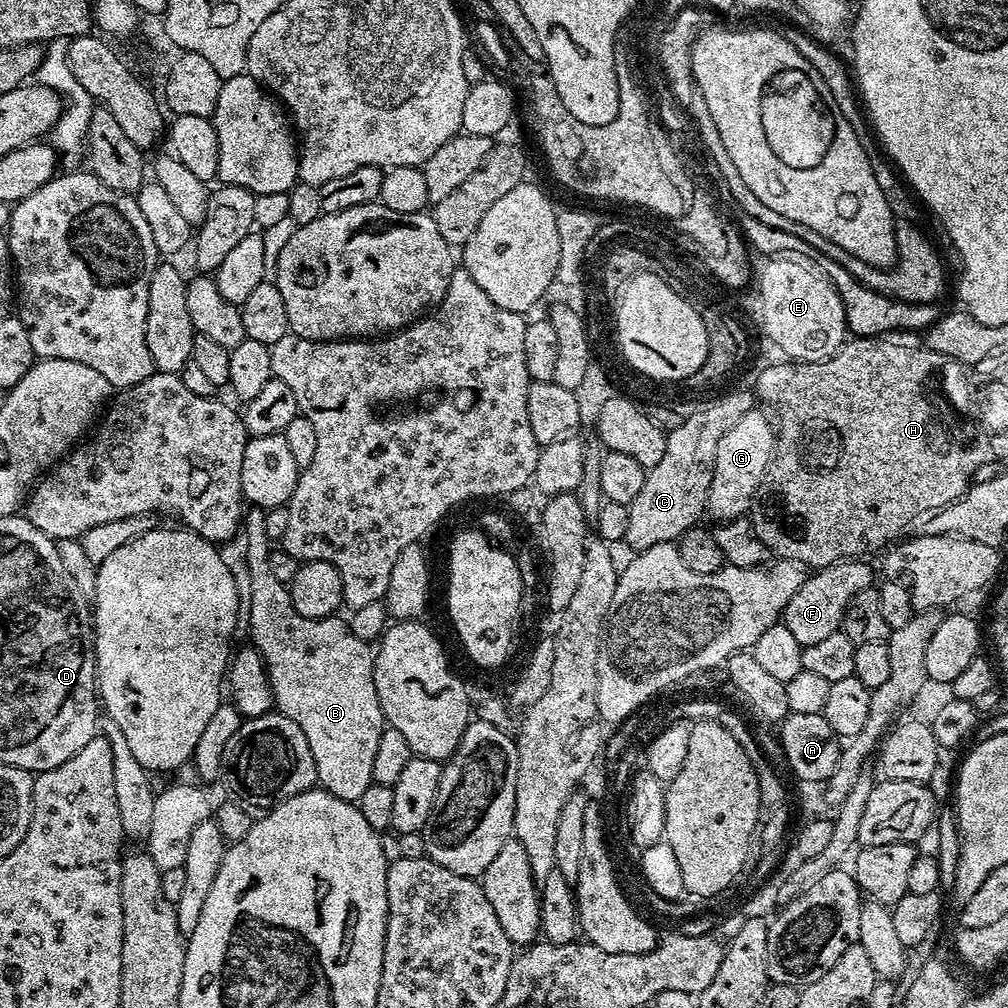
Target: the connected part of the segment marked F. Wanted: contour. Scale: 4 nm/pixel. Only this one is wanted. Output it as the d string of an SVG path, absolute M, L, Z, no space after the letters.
M849 558L805 575L802 586L798 586L794 598L790 598L782 613L786 630L790 630L790 634L794 634L802 646L814 646L814 642L819 642L821 638L841 631L844 611L846 606L850 606L850 598L873 587L872 568L864 562L860 558Z

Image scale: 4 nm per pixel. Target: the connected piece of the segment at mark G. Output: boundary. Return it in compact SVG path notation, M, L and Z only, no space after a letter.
M754 407L749 410L748 413L742 414L742 418L738 418L738 422L734 422L734 426L730 426L730 430L726 430L726 434L722 434L722 438L718 442L718 458L714 458L714 478L710 482L710 494L708 495L708 507L706 509L707 515L710 517L713 516L716 519L716 522L727 522L730 520L738 520L749 515L748 507L752 504L752 499L756 496L756 491L760 488L760 483L765 483L766 477L770 472L770 465L772 462L772 457L776 451L776 438L778 435L777 429L774 427L773 421L770 419L768 421L768 416L761 410L759 407Z

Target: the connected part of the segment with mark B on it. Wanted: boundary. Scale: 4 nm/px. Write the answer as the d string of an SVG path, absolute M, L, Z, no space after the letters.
M249 507L242 521L242 534L248 539L246 558L250 574L250 622L247 635L252 636L251 647L264 659L275 711L298 722L302 734L306 734L306 742L310 742L319 787L343 800L359 802L362 793L372 784L374 757L386 727L378 690L374 690L374 652L369 641L354 638L347 619L340 620L339 615L321 620L302 618L302 614L294 610L288 585L278 582L270 570L270 541L266 534L264 513L263 508Z

